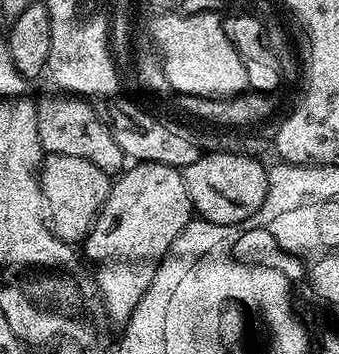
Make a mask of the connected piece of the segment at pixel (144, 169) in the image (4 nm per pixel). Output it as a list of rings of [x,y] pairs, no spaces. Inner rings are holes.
[[[148,161],[130,167],[112,180],[107,202],[81,245],[86,260],[93,266],[98,292],[107,300],[107,317],[119,327],[126,326],[137,303],[149,291],[149,283],[153,283],[153,275],[169,247],[193,219],[189,191],[185,191],[180,170]]]

